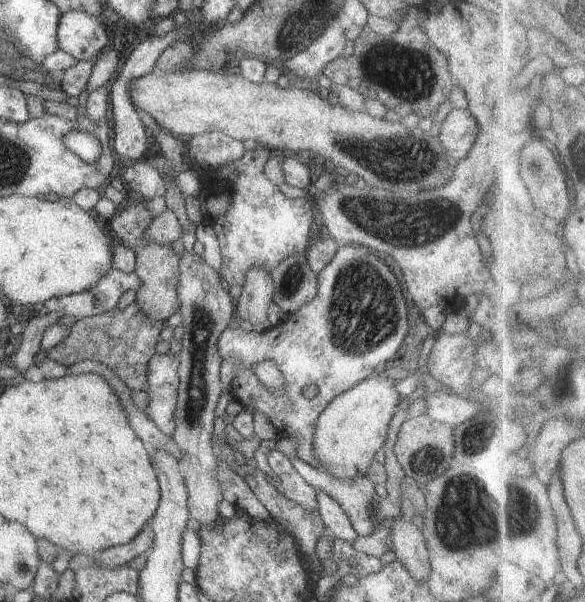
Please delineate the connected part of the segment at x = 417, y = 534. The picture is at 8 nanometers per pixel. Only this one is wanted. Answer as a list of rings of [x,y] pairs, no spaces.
[[[399,515],[395,517],[389,539],[397,561],[411,573],[413,579],[419,581],[431,573],[426,541],[417,525]]]

